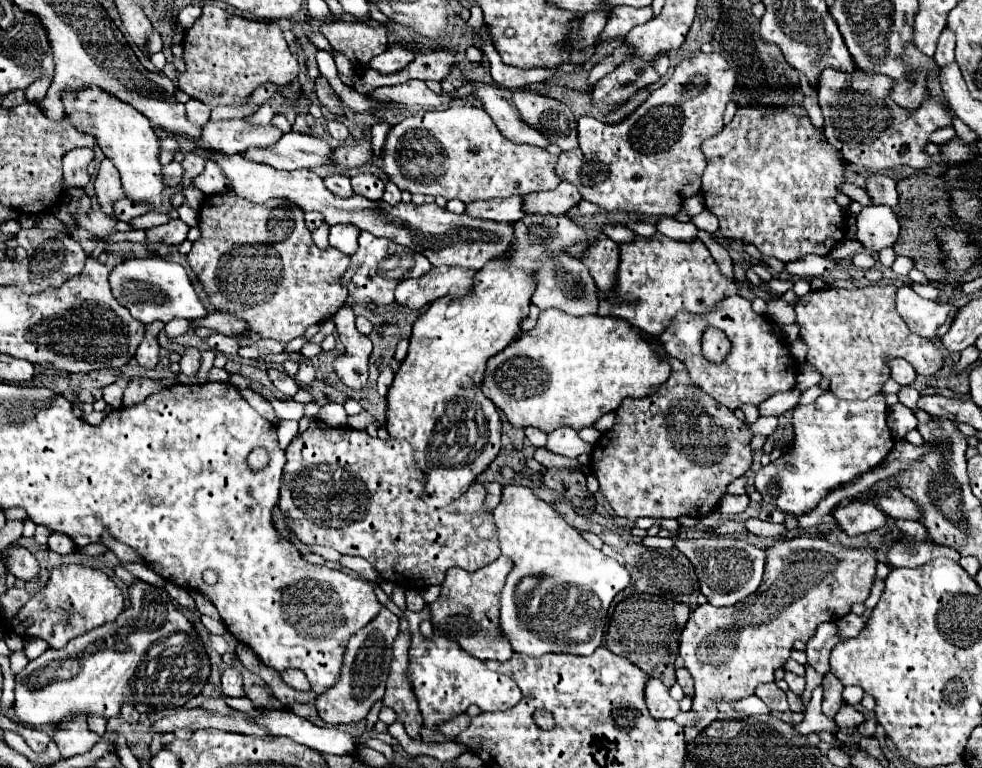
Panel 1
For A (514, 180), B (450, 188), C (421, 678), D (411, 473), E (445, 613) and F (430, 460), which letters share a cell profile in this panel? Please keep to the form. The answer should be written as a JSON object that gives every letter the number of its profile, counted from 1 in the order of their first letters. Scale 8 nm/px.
{"A":1,"B":1,"C":2,"D":3,"E":4,"F":5}

